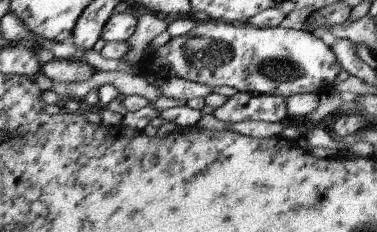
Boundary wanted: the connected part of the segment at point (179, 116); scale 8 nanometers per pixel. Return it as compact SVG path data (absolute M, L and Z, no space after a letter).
M147 104L147 106L139 108L137 112L127 112L123 116L121 126L127 126L129 130L143 132L143 128L155 118L161 118L163 124L173 122L179 130L183 130L183 128L197 128L197 122L201 120L201 112L191 110L187 106L177 106L177 108L169 108L169 110L161 112L153 104Z

